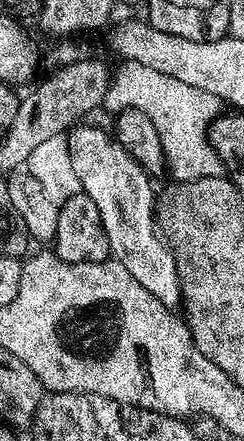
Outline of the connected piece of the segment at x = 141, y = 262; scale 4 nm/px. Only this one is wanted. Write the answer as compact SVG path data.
M78 129L77 137L71 140L73 165L82 191L99 206L99 218L103 218L112 259L123 265L143 290L151 290L159 302L176 305L180 299L177 267L172 253L155 231L155 188L153 192L149 185L150 173L111 138L108 131L83 129Z

